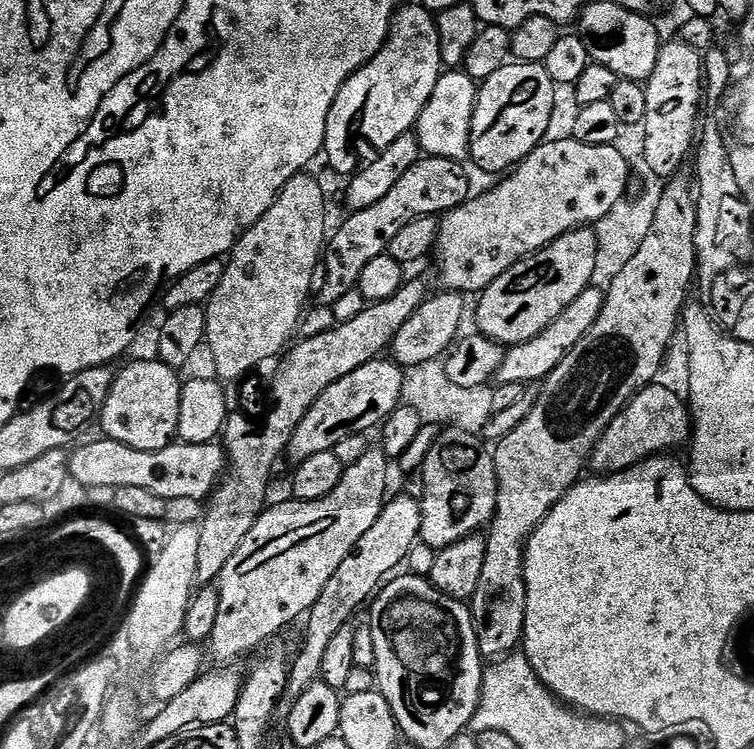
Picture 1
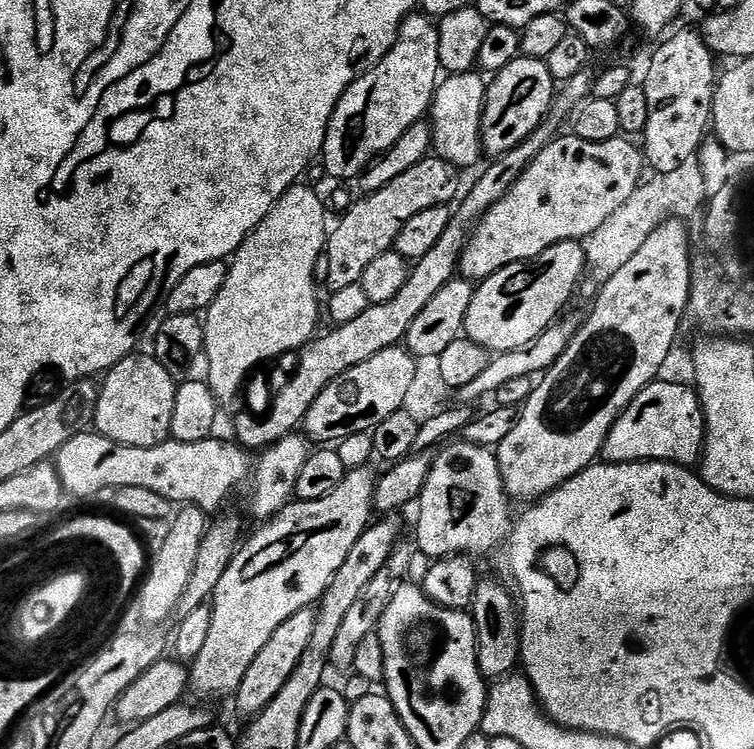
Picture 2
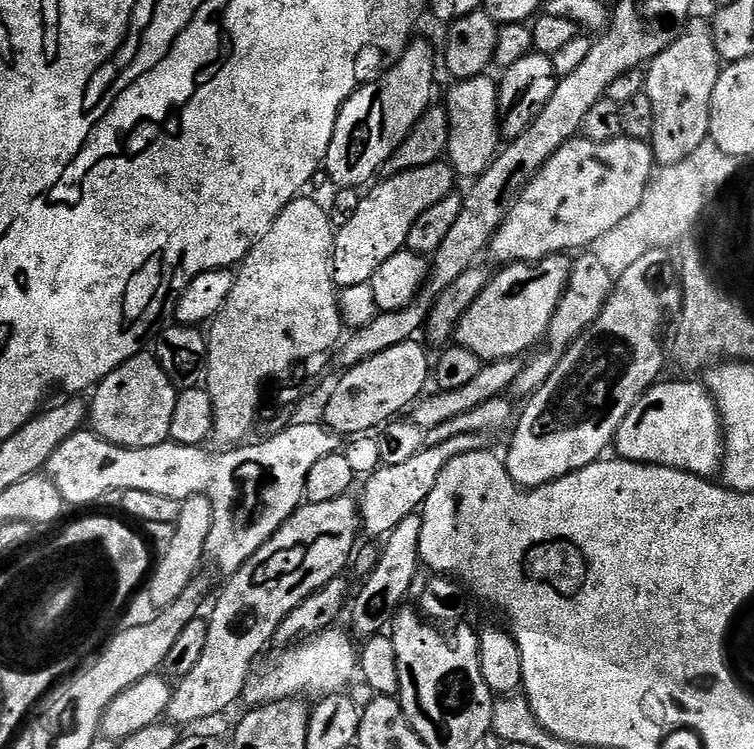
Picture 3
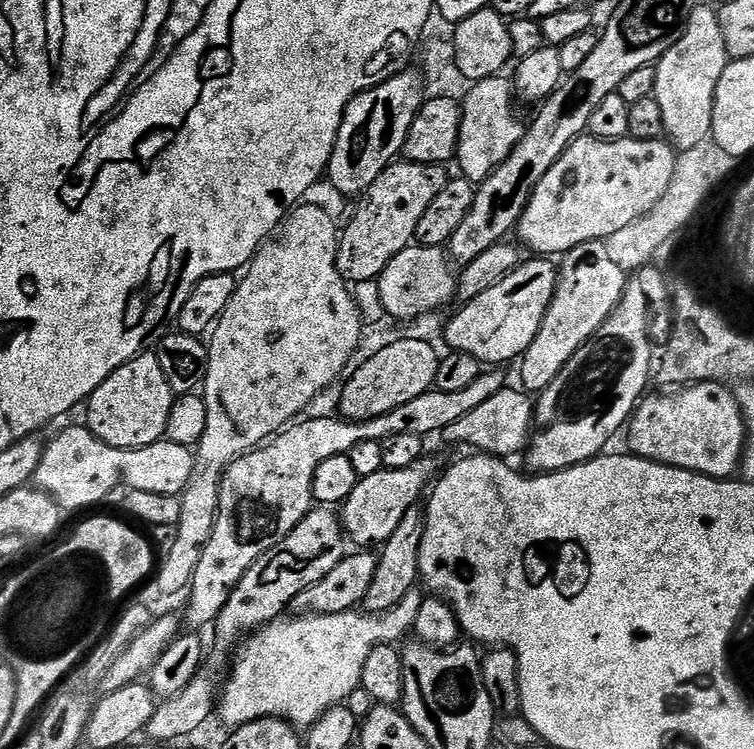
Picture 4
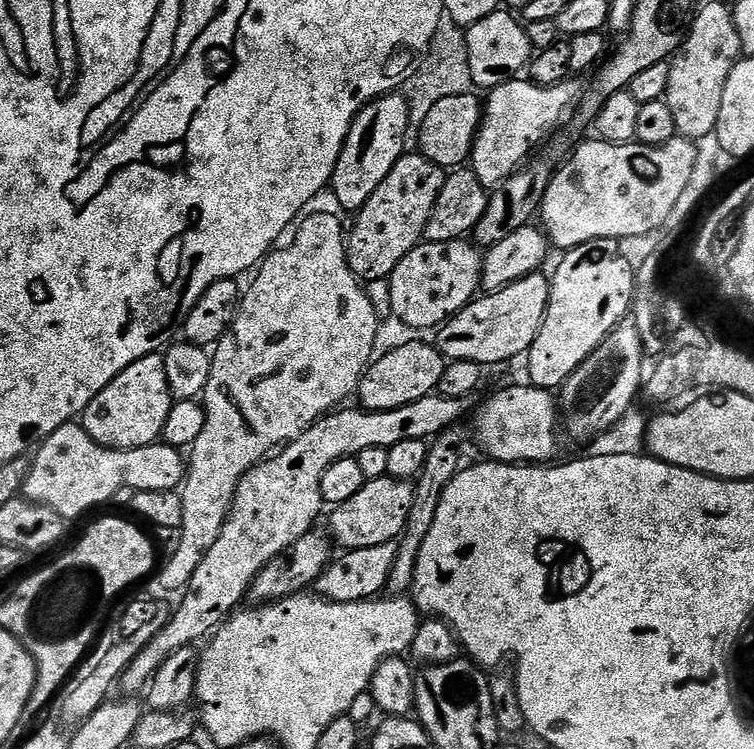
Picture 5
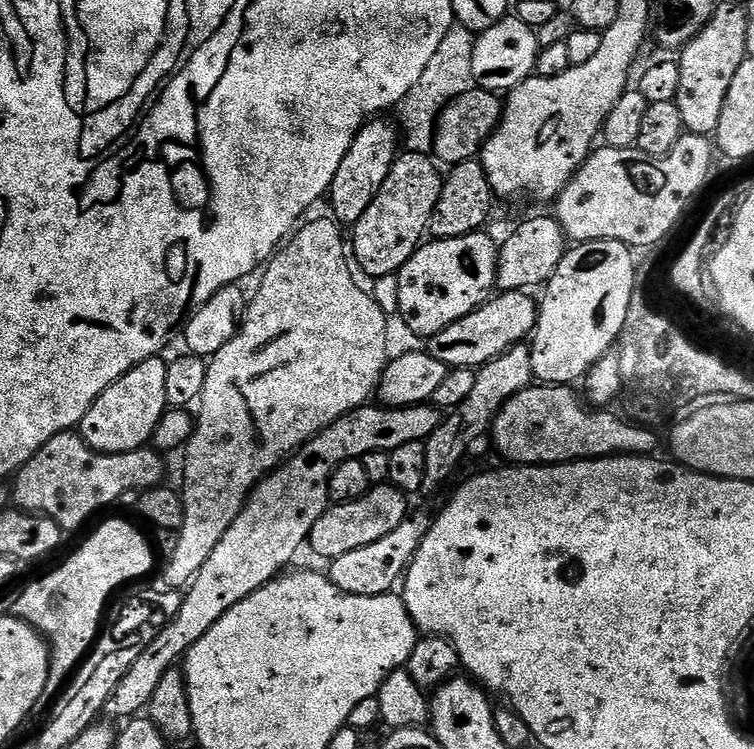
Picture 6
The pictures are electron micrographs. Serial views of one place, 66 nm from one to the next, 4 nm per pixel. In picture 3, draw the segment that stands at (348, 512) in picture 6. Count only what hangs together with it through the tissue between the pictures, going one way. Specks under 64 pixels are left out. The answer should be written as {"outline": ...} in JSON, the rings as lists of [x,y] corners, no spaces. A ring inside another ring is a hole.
{"outline":[[[474,432],[458,434],[457,437],[446,438],[445,441],[429,443],[414,458],[402,462],[398,466],[381,464],[376,472],[371,472],[363,481],[364,489],[358,495],[360,509],[360,522],[363,531],[372,536],[383,538],[389,536],[411,512],[420,512],[424,507],[426,498],[430,498],[430,490],[434,490],[434,482],[438,482],[438,474],[446,468],[446,462],[462,454],[471,452],[486,452],[493,447],[493,437],[487,432]]]}

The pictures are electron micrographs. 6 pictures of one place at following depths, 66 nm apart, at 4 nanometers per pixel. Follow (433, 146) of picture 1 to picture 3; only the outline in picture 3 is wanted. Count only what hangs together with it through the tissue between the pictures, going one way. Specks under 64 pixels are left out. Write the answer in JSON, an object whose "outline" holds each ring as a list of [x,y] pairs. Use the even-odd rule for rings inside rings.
{"outline":[[[491,75],[475,76],[469,80],[453,83],[448,96],[448,150],[447,159],[456,169],[457,177],[475,178],[481,176],[496,159],[502,147],[500,134],[500,94]]]}

